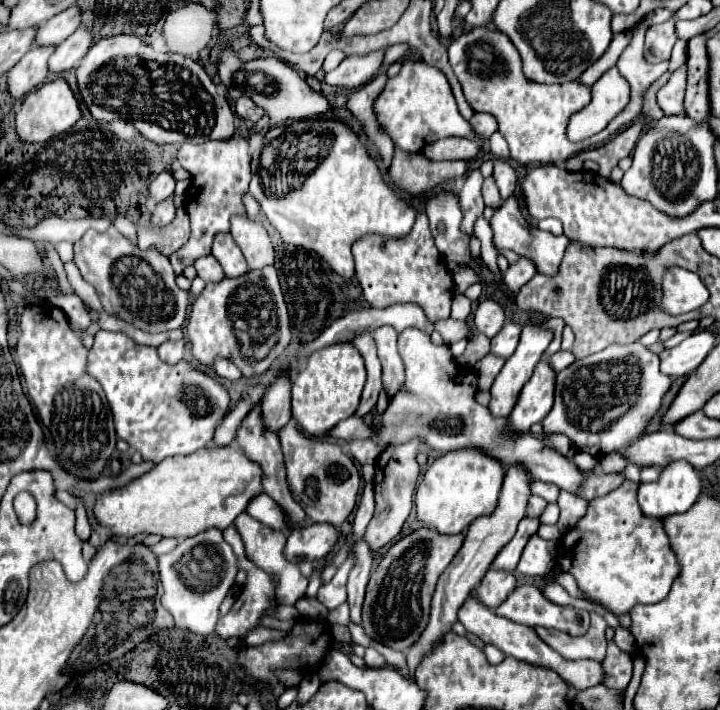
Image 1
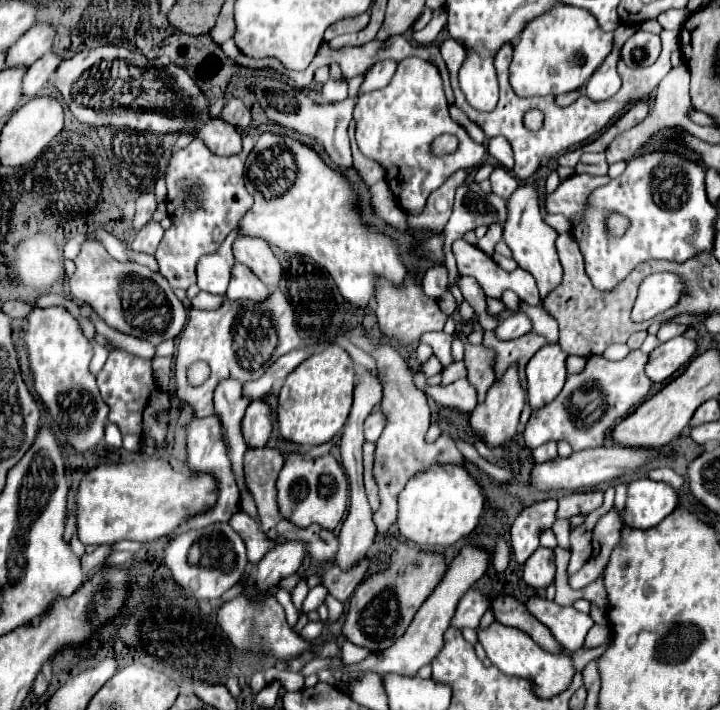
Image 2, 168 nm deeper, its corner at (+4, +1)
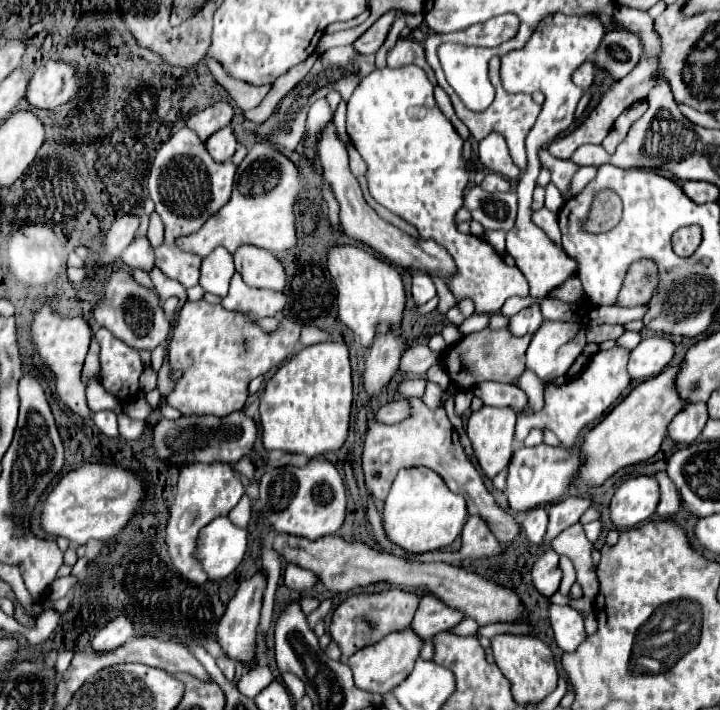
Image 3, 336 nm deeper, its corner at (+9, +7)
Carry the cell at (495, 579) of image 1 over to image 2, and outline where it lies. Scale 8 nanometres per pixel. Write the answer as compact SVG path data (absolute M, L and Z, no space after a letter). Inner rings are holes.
M468 591L462 595L462 599L456 605L456 613L452 617L452 627L454 629L464 629L464 627L472 627L476 629L480 623L480 617L486 613L488 609L488 595L480 593L480 591Z

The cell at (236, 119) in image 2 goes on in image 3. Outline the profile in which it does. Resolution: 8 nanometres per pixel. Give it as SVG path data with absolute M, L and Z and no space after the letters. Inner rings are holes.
M217 101L215 105L199 111L197 115L193 115L187 125L197 131L197 135L205 141L209 135L213 135L215 131L219 131L221 127L227 127L231 125L233 121L233 115L235 115L235 109L231 103L227 101Z

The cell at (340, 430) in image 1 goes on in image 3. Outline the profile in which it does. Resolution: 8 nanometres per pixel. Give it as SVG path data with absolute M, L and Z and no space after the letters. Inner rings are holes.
M399 399L399 401L391 401L391 403L385 403L383 407L379 407L377 413L373 415L373 419L379 423L385 423L385 425L391 425L391 423L401 421L405 415L409 415L409 405L405 399Z

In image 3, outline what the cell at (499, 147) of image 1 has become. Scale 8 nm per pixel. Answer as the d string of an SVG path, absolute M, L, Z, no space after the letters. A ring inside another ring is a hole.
M489 133L481 143L479 143L479 159L481 163L495 171L495 173L501 173L503 177L509 177L509 179L517 179L521 175L521 171L515 167L511 155L509 155L509 149L507 149L507 143L505 143L505 137L501 133Z

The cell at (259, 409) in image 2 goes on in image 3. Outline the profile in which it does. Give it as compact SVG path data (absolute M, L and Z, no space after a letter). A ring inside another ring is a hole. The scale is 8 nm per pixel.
M235 411L223 419L219 417L181 417L177 421L161 419L153 429L153 445L157 457L169 459L177 465L189 461L213 463L213 461L239 461L247 455L257 439L257 423L245 415L245 411Z

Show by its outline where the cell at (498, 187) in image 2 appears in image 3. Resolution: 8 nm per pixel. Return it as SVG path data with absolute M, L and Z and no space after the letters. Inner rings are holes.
M487 173L485 179L483 179L483 183L481 183L481 187L487 189L489 193L495 193L495 191L509 191L509 189L511 189L509 181L507 181L503 175L499 175L499 173Z

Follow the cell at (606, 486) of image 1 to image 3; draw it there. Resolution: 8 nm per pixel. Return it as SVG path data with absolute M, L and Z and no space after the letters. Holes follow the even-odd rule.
M567 497L559 503L553 503L547 507L549 513L549 525L545 533L545 541L551 541L557 537L563 529L579 523L581 515L591 507L591 499L585 497Z

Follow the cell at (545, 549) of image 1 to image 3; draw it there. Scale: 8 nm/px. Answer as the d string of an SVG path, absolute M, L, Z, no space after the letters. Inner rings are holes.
M547 549L537 557L537 561L535 561L533 569L531 569L533 585L545 597L551 597L559 589L561 571L559 571L557 563L559 563L559 555L553 549Z

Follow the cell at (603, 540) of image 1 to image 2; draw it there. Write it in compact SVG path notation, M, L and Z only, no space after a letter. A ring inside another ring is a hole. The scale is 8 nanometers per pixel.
M610 509L596 525L594 529L594 541L592 541L592 557L586 561L586 565L576 571L574 575L568 577L568 583L572 589L584 589L586 585L590 585L598 575L604 573L610 553L614 549L614 545L620 541L620 531L624 527L624 519Z

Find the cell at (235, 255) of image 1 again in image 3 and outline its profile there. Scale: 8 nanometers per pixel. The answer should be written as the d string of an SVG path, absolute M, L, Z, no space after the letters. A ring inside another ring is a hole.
M239 273L233 275L227 297L221 301L225 309L251 313L257 317L275 317L283 311L285 295L271 289L253 289L249 287Z

